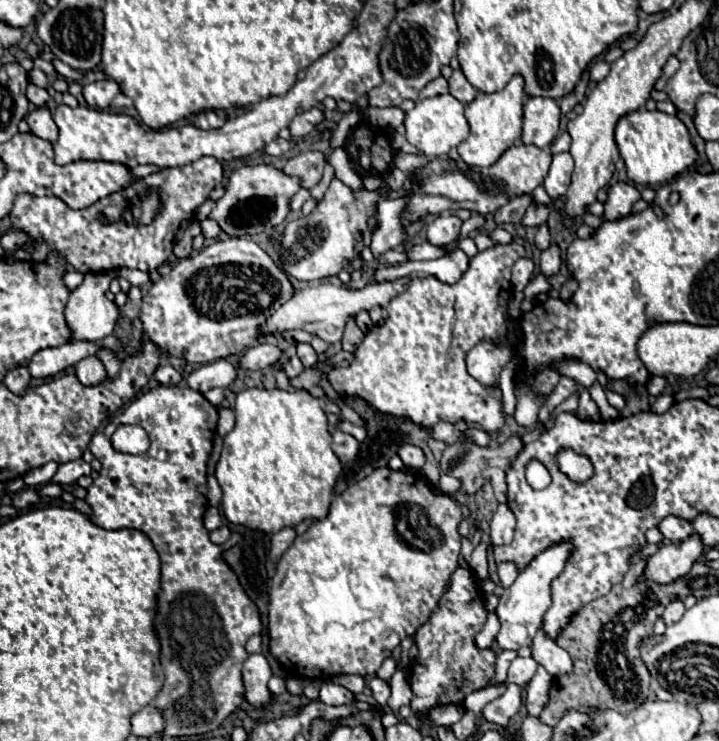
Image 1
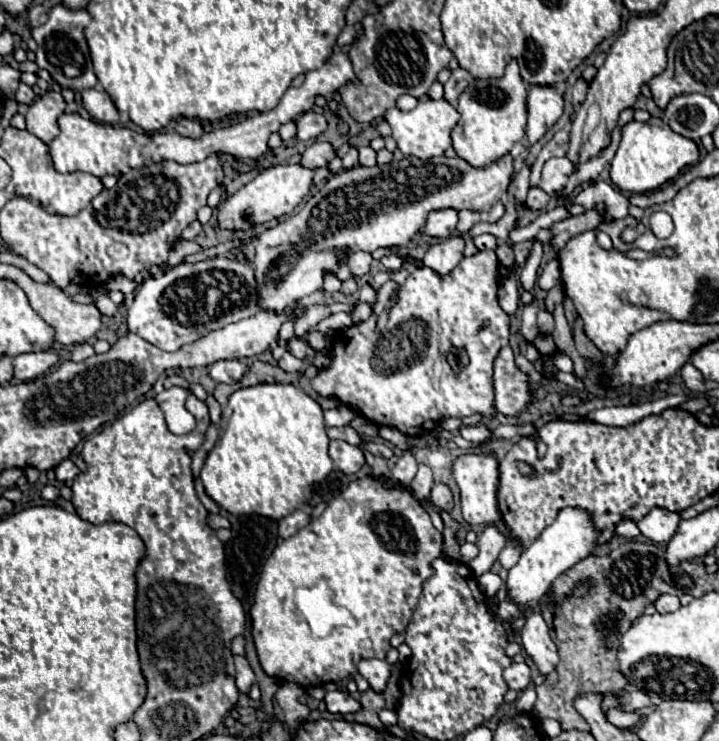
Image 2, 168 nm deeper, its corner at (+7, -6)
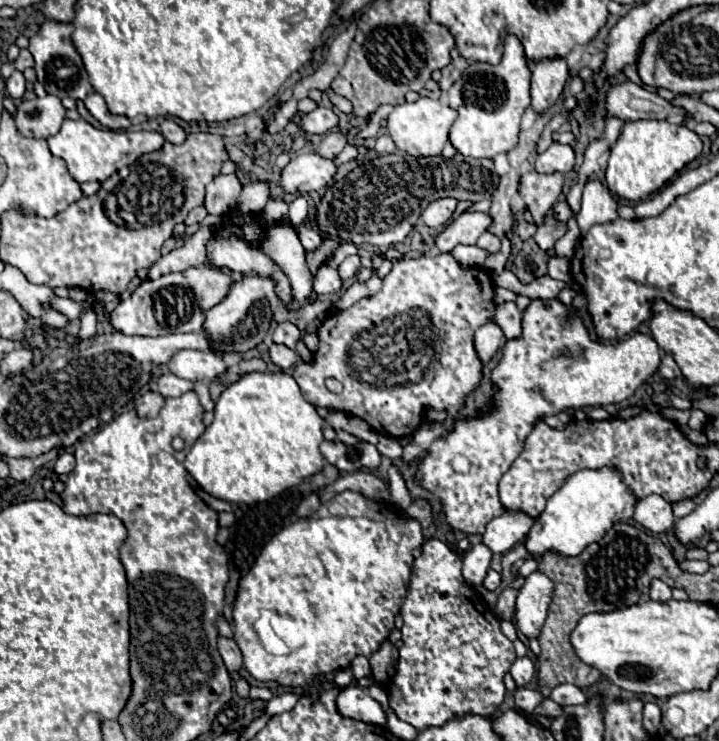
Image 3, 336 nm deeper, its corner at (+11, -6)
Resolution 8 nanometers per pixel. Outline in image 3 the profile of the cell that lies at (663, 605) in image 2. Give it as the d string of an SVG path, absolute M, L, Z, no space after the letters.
M655 579L655 581L651 583L651 593L649 593L649 595L651 595L653 601L665 603L665 601L671 599L671 589L669 589L663 581L657 581L657 579Z

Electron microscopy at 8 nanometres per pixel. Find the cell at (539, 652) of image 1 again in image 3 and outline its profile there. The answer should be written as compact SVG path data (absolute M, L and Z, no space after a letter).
M539 571L531 573L517 597L517 629L525 639L537 639L551 603L553 583Z

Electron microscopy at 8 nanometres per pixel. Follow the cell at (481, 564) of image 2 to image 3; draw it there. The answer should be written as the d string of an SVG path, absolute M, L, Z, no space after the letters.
M485 543L473 545L463 555L463 577L471 587L479 589L483 585L483 579L491 567L491 557L493 553L489 551L489 547L485 547Z

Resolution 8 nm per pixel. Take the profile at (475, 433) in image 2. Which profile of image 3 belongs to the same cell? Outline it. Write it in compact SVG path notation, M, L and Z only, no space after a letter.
M487 323L475 333L475 349L483 363L489 363L499 353L505 342L506 338L503 337L499 325L495 323Z

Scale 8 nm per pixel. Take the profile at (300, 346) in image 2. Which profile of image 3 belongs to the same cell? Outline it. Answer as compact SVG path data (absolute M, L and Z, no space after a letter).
M279 323L277 329L275 329L275 333L273 333L273 341L275 341L275 343L283 343L283 345L287 345L289 349L295 349L295 345L297 345L299 339L301 339L301 333L299 333L299 329L297 329L295 325L291 325L291 323Z

